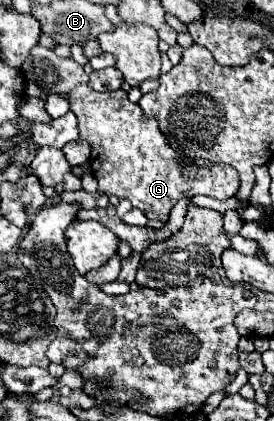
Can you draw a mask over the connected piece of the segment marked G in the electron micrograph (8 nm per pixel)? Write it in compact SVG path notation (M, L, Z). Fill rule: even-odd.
M80 84L68 96L70 110L78 118L80 138L86 138L92 144L92 156L88 162L98 180L98 190L92 194L83 190L63 191L60 194L61 202L80 202L90 210L96 206L98 196L116 194L118 198L130 200L132 206L142 210L148 220L166 222L170 210L180 198L204 194L210 198L228 200L236 194L240 184L232 168L224 168L224 164L208 164L206 160L184 160L176 156L164 134L158 130L156 120L146 118L138 104L128 100L124 90L100 94L88 84Z

